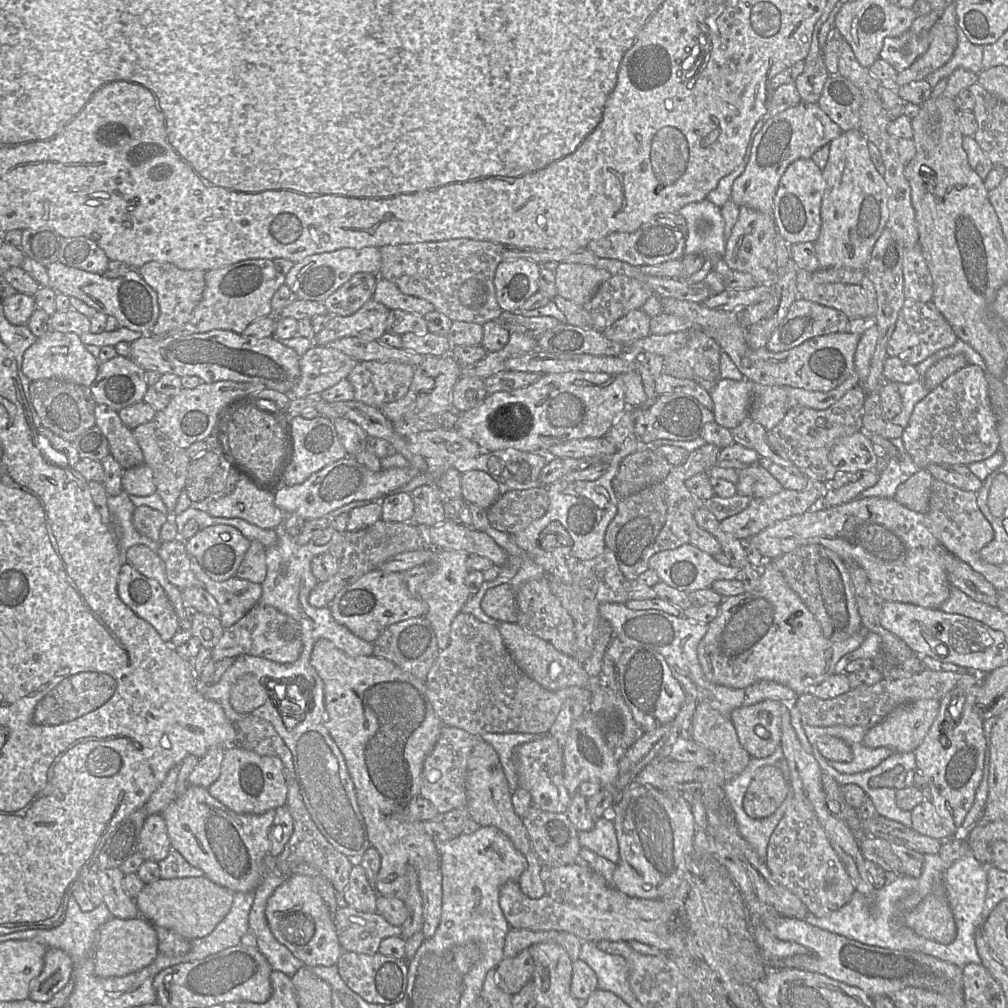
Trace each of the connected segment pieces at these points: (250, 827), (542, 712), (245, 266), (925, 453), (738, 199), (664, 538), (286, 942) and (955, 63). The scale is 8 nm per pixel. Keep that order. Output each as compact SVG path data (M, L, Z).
M189 786L161 815L171 848L201 869L205 877L232 892L255 891L265 875L264 858L271 850L269 832L274 809L263 814L239 814L212 797L206 788Z
M460 612L453 620L450 643L440 651L425 679L427 696L445 726L480 736L485 733L546 735L569 699L588 704L591 691L567 687L550 691L528 677L516 664L497 625Z
M246 259L231 265L206 271L205 289L200 302L192 312L189 322L200 333L222 329L241 334L256 319L273 314L271 300L277 289L285 283L285 278L285 275L275 268L271 259Z
M967 364L930 391L915 405L902 440L919 469L926 469L933 463L968 466L999 451L997 417L990 403L985 371L977 365Z
M800 102L770 118L758 132L752 144L749 162L744 172L736 178L732 186L731 200L738 206L746 206L772 215L773 201L779 181L787 167L797 159L811 158L822 146L839 137L843 131L833 122L817 103Z
M705 443L689 453L683 464L674 466L662 482L619 500L617 514L605 532L605 545L614 552L626 579L636 582L649 569L648 562L654 554L690 543L690 533L698 527L694 515L702 501L687 489L685 481L716 465L720 450Z
M309 876L287 877L268 899L265 914L275 938L307 967L336 965L344 952L338 940L333 917Z
M956 24L957 47L952 58L941 68L929 74L925 80L935 87L942 79L947 79L953 71L963 68L978 74L983 70L983 46L971 43Z

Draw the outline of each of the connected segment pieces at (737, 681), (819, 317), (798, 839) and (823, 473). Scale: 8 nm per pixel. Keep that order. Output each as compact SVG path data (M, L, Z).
M765 560L761 569L761 582L752 592L724 598L717 617L697 647L698 660L705 678L717 685L742 689L759 681L772 681L792 689L797 696L809 693L811 686L820 684L835 673L836 663L847 653L857 649L868 630L862 628L850 638L834 642L826 638L815 616L801 598L788 586L783 575L771 561Z
M798 296L786 317L772 332L766 348L781 352L816 336L849 332L849 322L843 312Z
M794 796L773 831L766 864L772 876L794 893L807 907L809 915L824 917L844 906L856 891L845 867L832 848L811 805Z
M858 384L825 410L804 406L788 409L784 418L767 431L768 441L776 453L792 462L812 482L829 482L837 474L829 460L830 450L839 439L863 429L865 400L866 393Z

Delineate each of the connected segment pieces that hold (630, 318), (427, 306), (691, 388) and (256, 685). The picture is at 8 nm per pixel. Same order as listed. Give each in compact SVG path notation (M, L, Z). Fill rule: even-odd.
M641 308L635 309L618 319L603 334L611 341L629 345L650 335L651 319Z
M379 276L372 299L385 305L389 310L401 309L422 317L435 310L429 301L405 294L394 283Z
M662 372L655 381L655 389L658 396L663 394L688 395L697 399L711 411L714 406L711 393L694 380L675 378Z
M254 674L239 677L230 691L230 705L237 713L250 714L269 698L267 688Z

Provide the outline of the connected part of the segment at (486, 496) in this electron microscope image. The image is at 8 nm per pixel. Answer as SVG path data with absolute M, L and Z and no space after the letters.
M470 470L461 475L463 499L481 508L488 509L500 496L497 481L481 470Z

